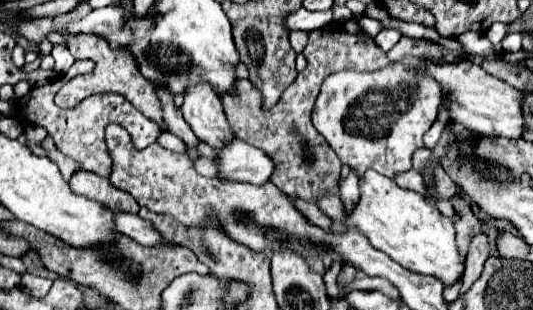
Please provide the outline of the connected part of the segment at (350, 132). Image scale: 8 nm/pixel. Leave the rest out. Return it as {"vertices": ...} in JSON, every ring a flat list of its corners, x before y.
{"vertices":[[465,47,461,51,443,49,443,53,445,55,441,55,439,61,433,57,421,57,421,63,415,67,405,67,401,63,389,63,387,67,371,71,371,73,337,71,323,81,321,93,319,93,319,97,315,101,315,109,313,109,313,125,327,139,331,149,339,155,341,163,349,165,357,173,359,181,367,169,375,169,377,173,381,173,389,179,395,179,397,173,411,169,413,153,417,149,425,147,423,135,437,117,439,105,441,105,441,91,443,91,441,85,425,73,425,65,427,63,445,65,445,63,453,63,453,61,475,61,475,57,477,57,475,53,471,53]]}

